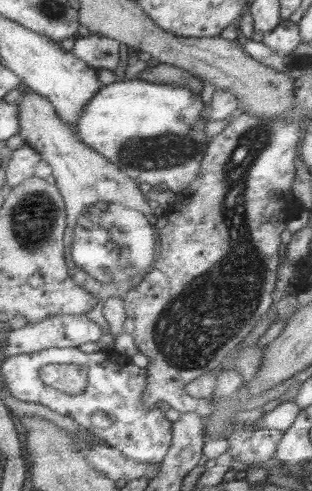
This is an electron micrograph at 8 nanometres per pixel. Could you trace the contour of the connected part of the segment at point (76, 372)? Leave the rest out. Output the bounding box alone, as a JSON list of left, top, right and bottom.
[40,363,91,393]

